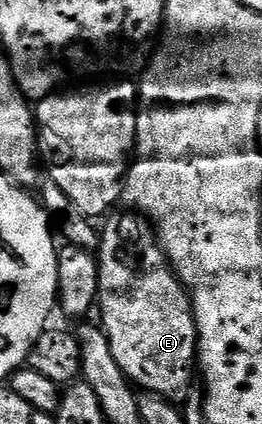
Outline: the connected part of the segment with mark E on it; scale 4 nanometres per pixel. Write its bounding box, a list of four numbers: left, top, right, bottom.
[99,213,199,401]

